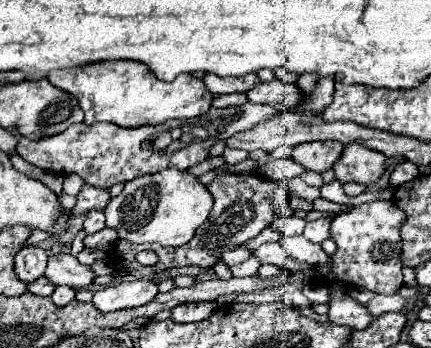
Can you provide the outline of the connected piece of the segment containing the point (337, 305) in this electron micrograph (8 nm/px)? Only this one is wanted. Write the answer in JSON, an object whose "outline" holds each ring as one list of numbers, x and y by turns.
{"outline":[[340,282,330,284,332,290,332,302,328,304,328,320,340,326,350,326,354,330,364,330,372,324,374,316,368,312,368,308,352,298,346,296,346,286]]}

